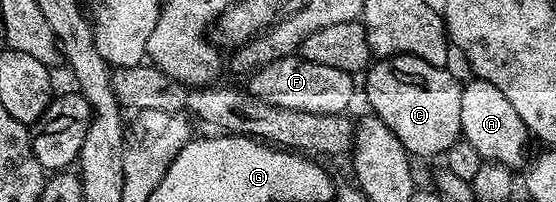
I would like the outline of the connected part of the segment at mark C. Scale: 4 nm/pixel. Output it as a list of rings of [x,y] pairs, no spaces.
[[[398,54],[375,61],[365,73],[364,88],[373,115],[385,123],[412,156],[419,154],[420,157],[426,158],[429,154],[445,155],[446,150],[462,138],[460,96],[463,83],[457,82],[448,71],[446,66],[433,66],[412,54]]]

